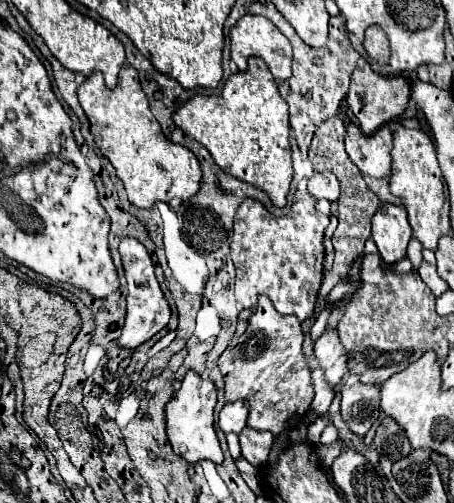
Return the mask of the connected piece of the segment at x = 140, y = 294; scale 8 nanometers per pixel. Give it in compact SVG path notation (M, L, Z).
M122 238L120 242L120 254L124 262L124 274L126 274L126 288L128 288L128 314L122 328L122 336L118 338L118 346L122 348L138 348L140 344L148 342L156 332L168 326L170 322L170 306L158 286L158 280L154 276L154 264L150 260L148 250L142 242L136 238Z

